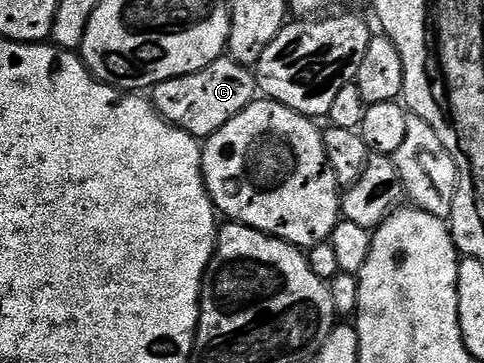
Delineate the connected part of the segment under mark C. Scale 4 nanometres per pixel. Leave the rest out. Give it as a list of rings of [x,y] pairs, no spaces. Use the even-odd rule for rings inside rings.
[[[224,57],[213,61],[197,73],[189,73],[156,83],[149,98],[155,105],[155,112],[165,122],[172,123],[200,141],[205,141],[210,135],[217,133],[221,125],[237,117],[241,109],[255,102],[257,84],[252,68],[244,67],[230,57]]]

